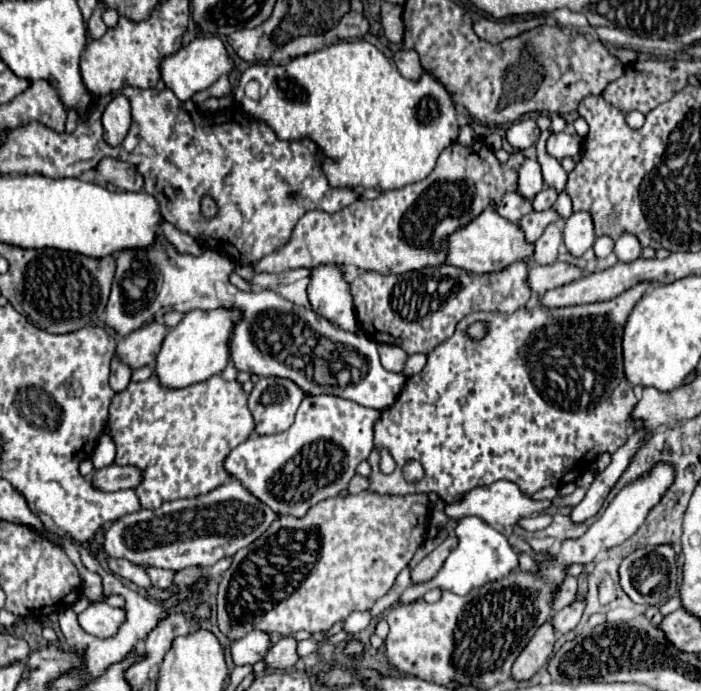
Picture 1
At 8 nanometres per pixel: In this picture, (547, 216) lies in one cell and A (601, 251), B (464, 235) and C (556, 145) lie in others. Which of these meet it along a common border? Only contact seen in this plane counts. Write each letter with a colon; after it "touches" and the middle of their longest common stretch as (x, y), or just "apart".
A: apart
B: touches (524, 233)
C: apart

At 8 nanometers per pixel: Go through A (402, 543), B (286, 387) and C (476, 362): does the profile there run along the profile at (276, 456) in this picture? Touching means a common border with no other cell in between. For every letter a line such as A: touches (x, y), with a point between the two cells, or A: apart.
A: touches (310, 507)
B: touches (287, 428)
C: touches (373, 436)

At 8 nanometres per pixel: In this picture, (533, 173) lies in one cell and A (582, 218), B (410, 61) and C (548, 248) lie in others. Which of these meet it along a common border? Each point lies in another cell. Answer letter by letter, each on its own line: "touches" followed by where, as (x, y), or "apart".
A: apart
B: apart
C: apart

